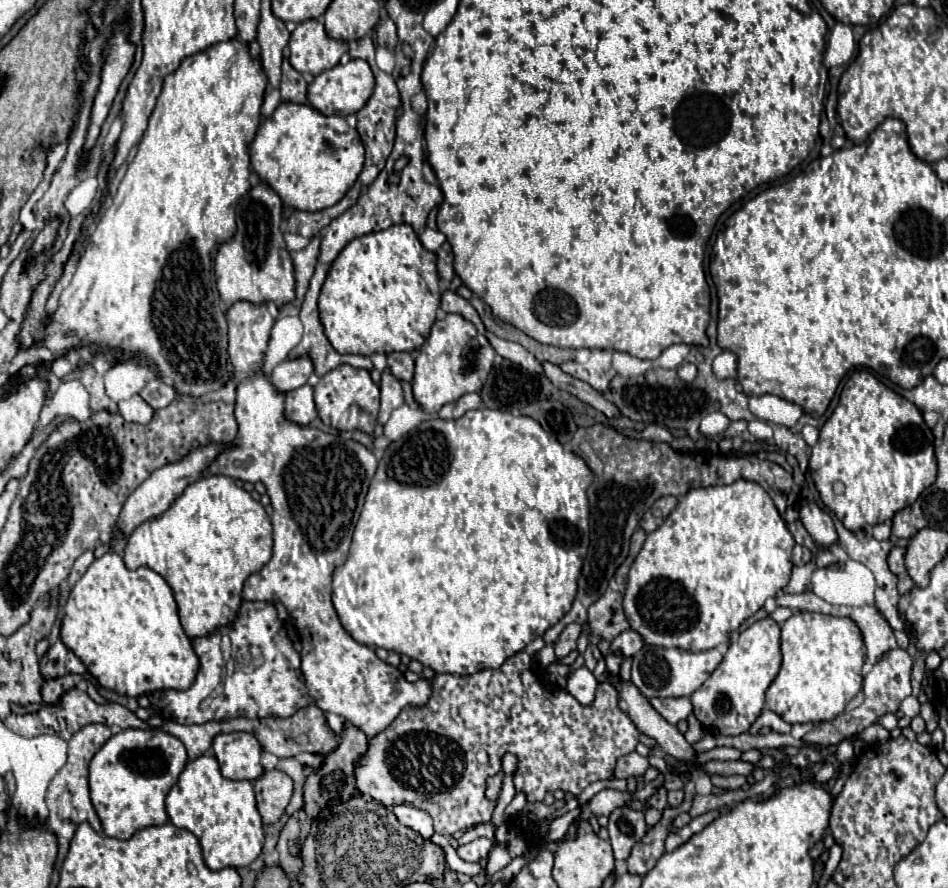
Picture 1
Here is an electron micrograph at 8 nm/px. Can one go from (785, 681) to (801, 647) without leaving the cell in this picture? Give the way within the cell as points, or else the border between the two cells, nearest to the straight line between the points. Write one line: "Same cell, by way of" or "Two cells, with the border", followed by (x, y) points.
Same cell, by way of (799, 668)

